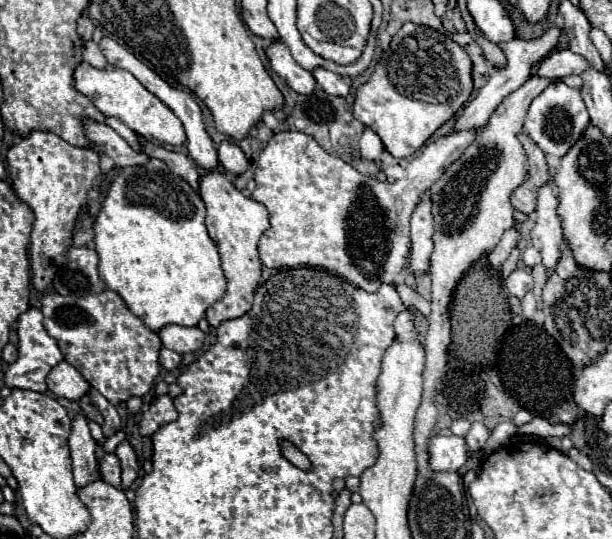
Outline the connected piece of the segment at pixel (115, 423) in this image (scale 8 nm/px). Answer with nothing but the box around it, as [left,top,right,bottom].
[91,390,121,438]

